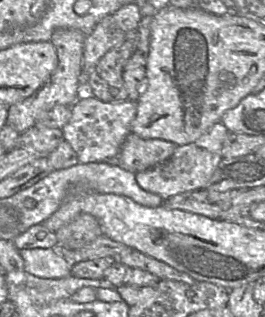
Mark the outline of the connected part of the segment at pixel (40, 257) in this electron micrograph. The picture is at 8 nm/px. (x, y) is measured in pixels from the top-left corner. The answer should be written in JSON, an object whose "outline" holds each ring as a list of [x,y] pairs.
{"outline":[[[56,248],[21,249],[24,260],[24,271],[47,279],[57,279],[71,276],[71,263],[57,253]]]}

